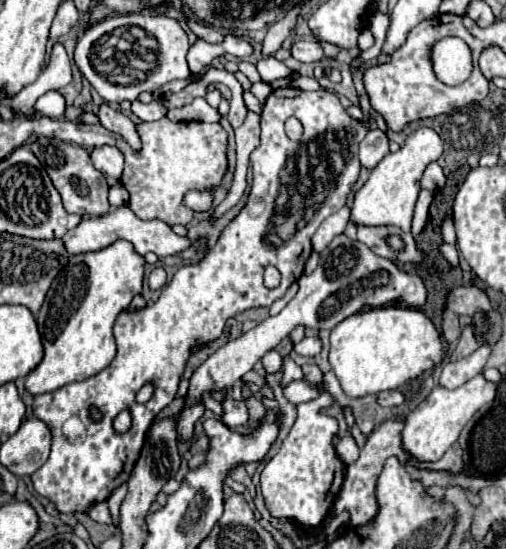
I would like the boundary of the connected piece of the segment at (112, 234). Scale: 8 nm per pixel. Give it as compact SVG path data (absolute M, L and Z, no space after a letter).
M127 205L123 207L117 207L115 211L109 211L101 217L85 217L79 227L71 229L67 235L63 235L63 241L65 241L65 247L67 251L71 251L73 255L77 253L89 253L89 251L99 251L99 249L105 249L109 247L111 243L119 241L119 239L125 239L129 243L133 243L135 247L135 253L139 255L145 255L145 253L155 253L159 259L163 257L169 257L169 255L177 255L181 251L187 251L189 247L195 247L197 251L207 251L209 245L207 245L207 239L199 239L199 241L191 241L189 237L179 237L171 231L171 227L159 219L155 221L143 221L139 219Z

